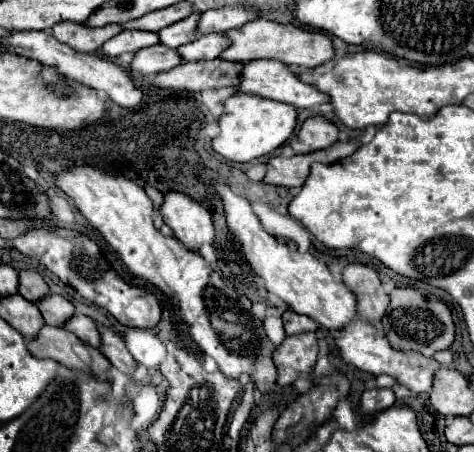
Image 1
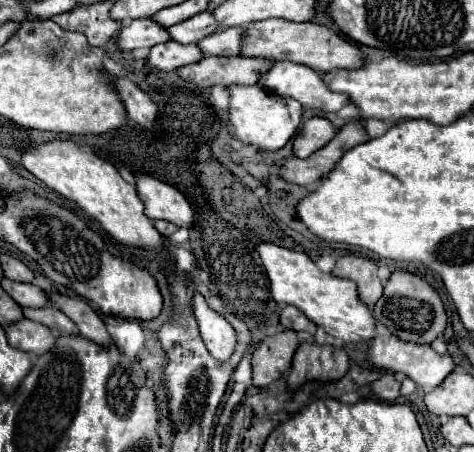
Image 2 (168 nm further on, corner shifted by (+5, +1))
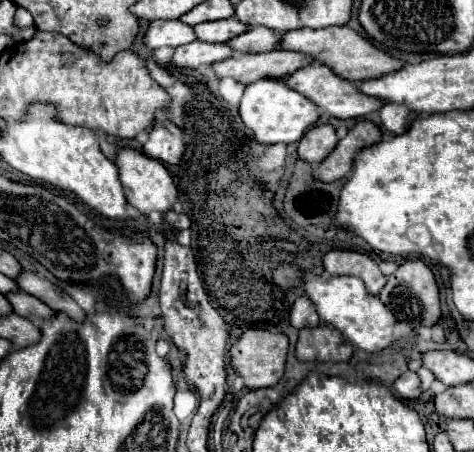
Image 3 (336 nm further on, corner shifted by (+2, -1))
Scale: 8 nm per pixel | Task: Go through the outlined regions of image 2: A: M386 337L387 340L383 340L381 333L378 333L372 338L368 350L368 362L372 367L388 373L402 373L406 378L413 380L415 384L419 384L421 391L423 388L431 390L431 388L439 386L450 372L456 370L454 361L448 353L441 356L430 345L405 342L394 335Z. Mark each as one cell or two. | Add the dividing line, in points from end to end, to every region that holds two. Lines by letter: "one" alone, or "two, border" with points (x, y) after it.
A: one

